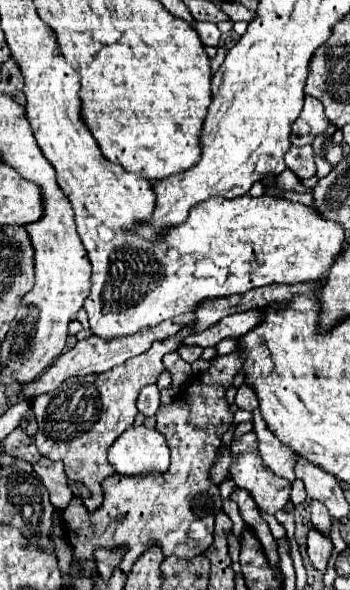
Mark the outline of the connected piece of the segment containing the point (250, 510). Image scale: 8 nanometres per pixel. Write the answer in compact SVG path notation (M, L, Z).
M234 488L230 500L234 500L234 502L238 504L242 520L244 520L246 526L254 532L254 536L260 540L260 544L262 544L262 548L264 548L264 554L266 554L266 558L268 558L268 562L270 562L270 566L272 566L274 570L278 570L278 568L280 568L278 544L276 544L276 538L272 536L268 524L262 520L260 512L258 512L258 508L256 508L256 502L254 502L254 500L250 498L250 494L248 494L246 490L242 490L242 488Z

